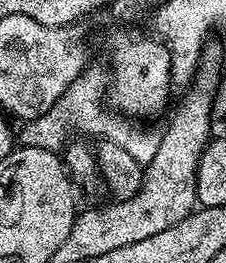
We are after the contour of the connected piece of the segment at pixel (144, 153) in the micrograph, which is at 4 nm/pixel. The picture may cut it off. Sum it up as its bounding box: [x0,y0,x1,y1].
[16,64,161,166]

